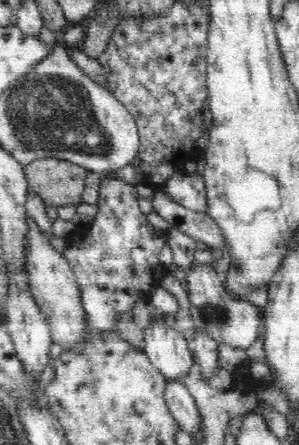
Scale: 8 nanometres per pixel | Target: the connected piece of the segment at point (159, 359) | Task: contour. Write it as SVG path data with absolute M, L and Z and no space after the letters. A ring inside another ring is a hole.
M148 326L144 329L144 352L150 362L167 378L181 380L193 369L193 352L189 350L188 337L176 327L154 328Z

